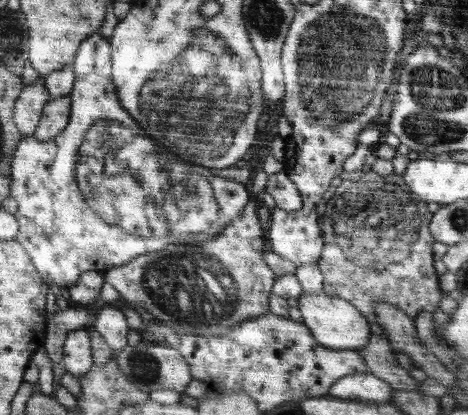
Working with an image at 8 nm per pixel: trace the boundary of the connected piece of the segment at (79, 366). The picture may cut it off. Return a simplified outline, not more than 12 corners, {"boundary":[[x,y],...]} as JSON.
{"boundary":[[68,332],[63,351],[65,372],[76,380],[91,372],[90,335]]}

